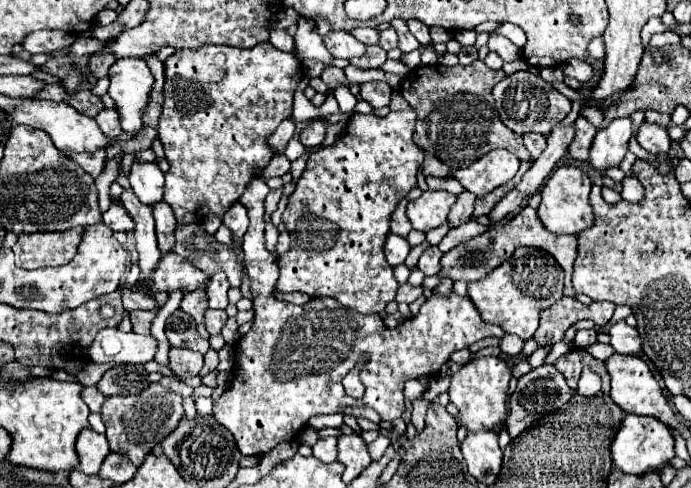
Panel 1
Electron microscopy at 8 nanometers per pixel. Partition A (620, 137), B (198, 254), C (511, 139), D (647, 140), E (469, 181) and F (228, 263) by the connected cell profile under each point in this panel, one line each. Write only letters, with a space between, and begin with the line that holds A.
A
B F
C
D
E

